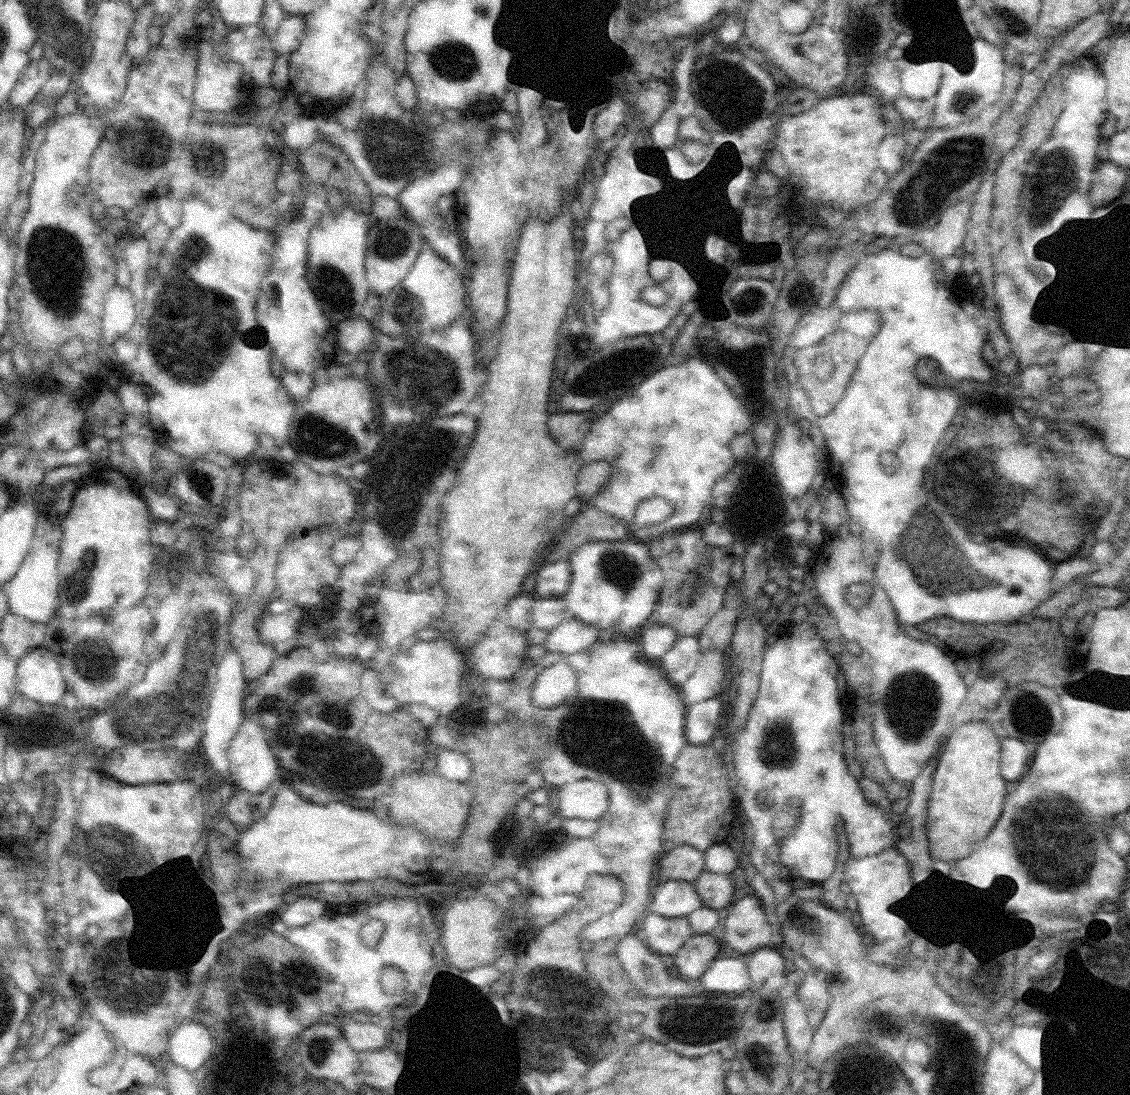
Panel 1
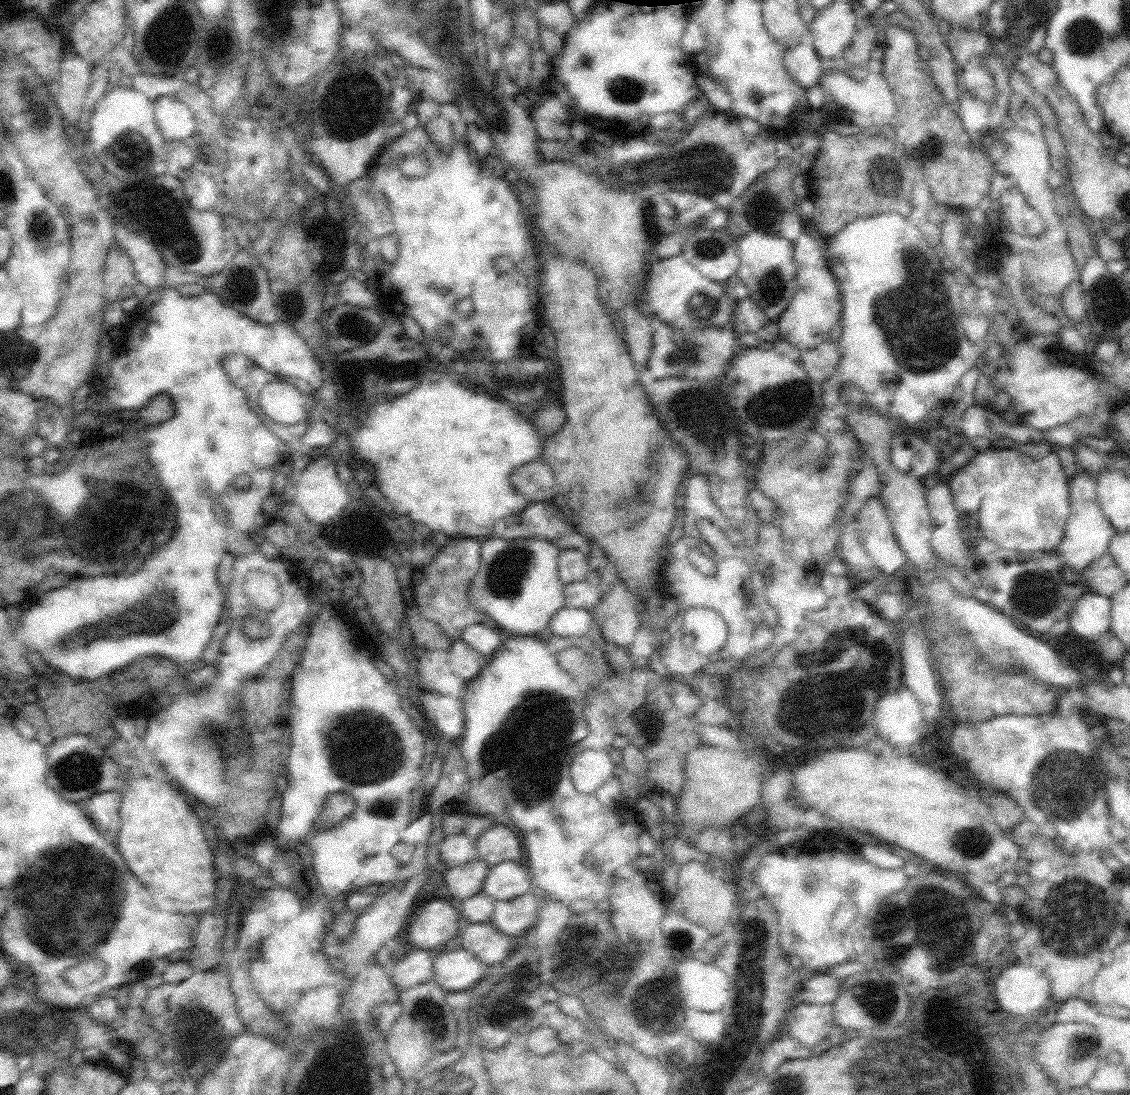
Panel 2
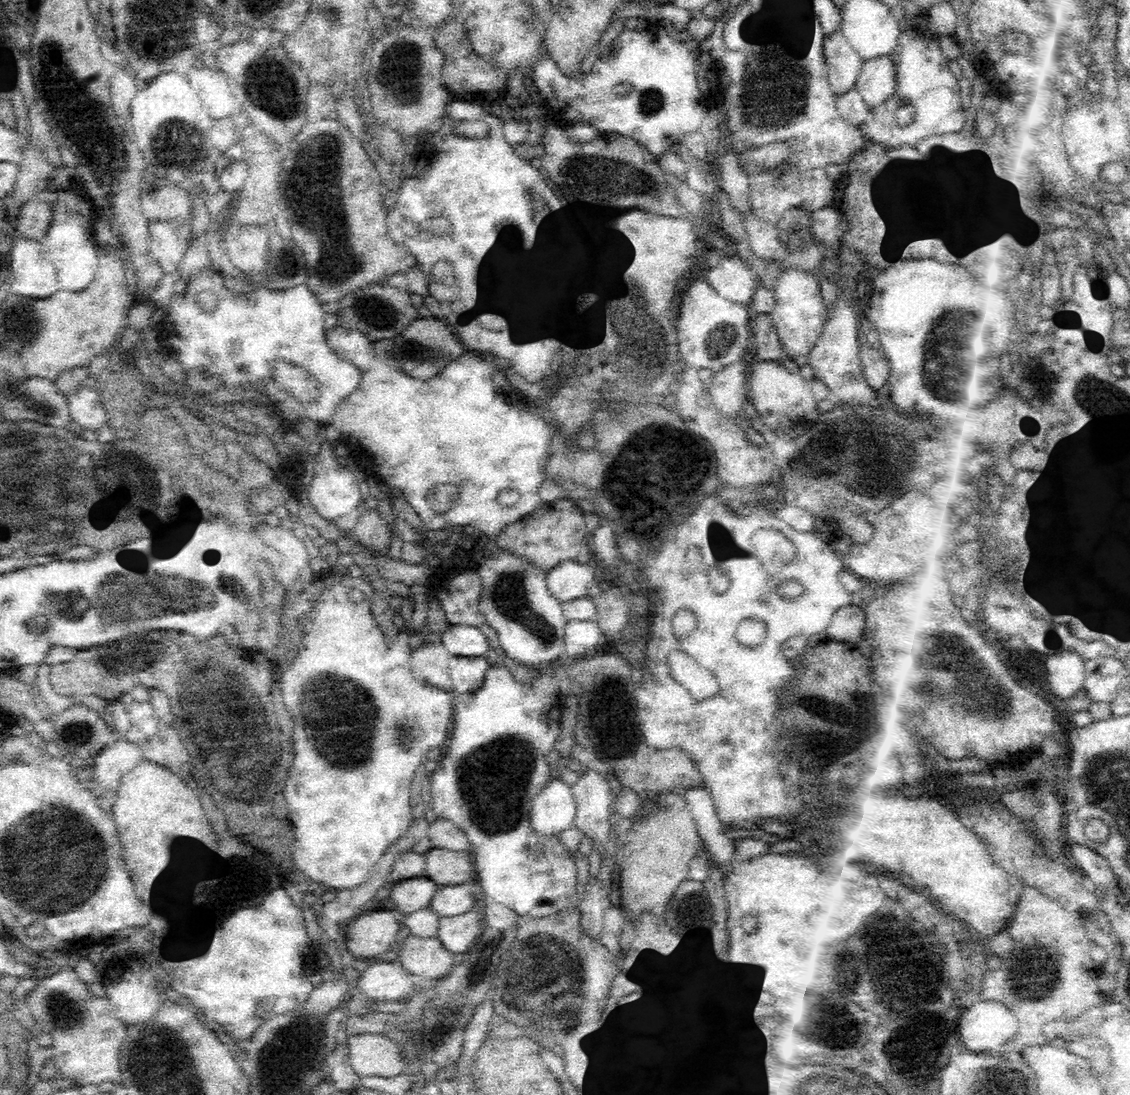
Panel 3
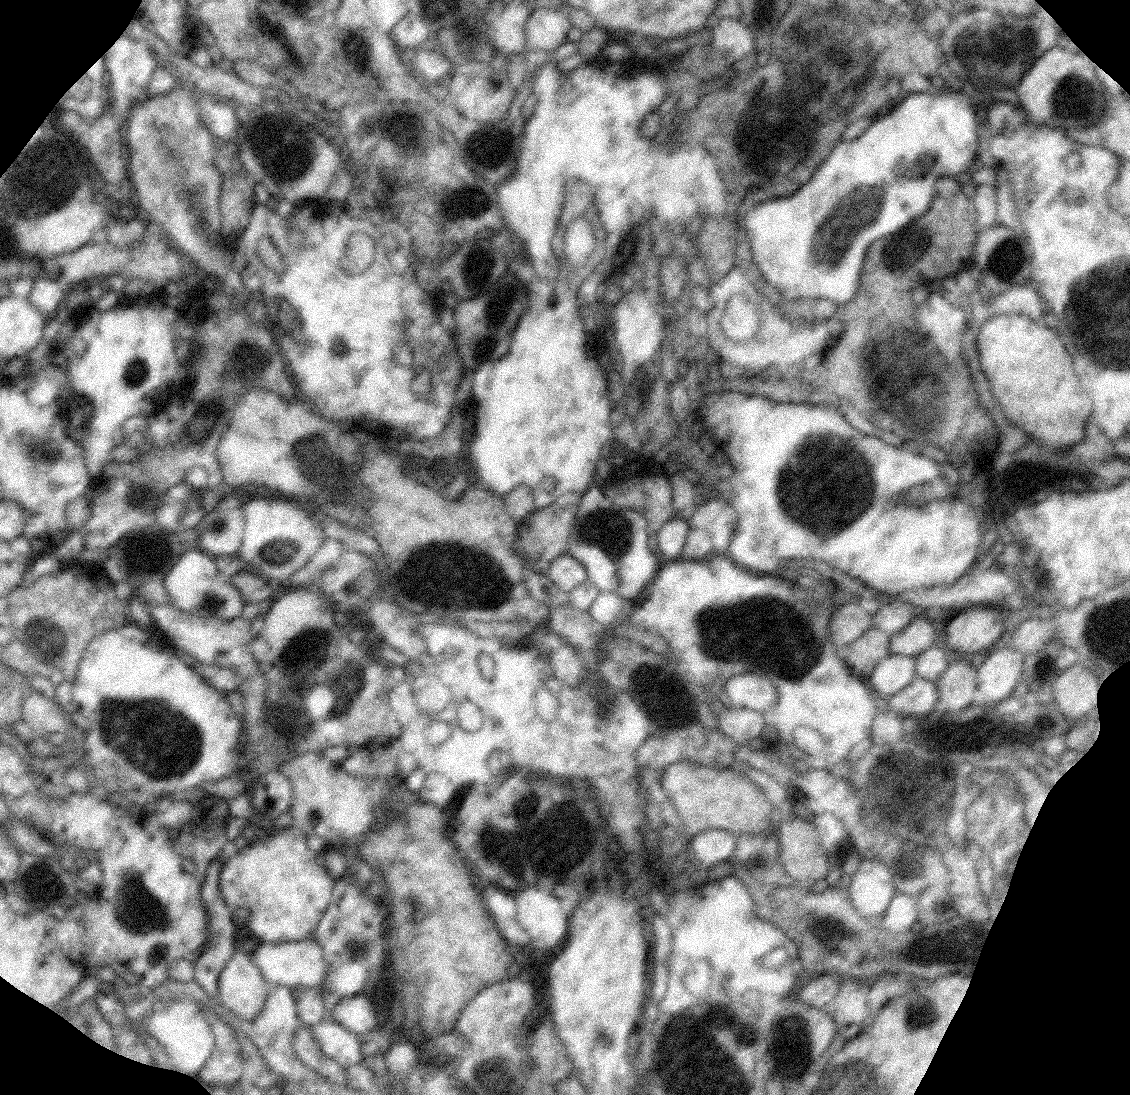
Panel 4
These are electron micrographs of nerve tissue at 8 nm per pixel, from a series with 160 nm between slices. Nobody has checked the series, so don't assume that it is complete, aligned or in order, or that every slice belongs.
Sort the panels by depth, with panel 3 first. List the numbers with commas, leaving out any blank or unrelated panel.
3, 4, 2, 1

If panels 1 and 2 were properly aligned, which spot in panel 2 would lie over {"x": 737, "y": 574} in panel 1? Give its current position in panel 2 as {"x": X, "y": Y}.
{"x": 397, "y": 586}

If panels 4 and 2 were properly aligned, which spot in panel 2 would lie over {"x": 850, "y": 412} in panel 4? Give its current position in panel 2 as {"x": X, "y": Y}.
{"x": 286, "y": 722}

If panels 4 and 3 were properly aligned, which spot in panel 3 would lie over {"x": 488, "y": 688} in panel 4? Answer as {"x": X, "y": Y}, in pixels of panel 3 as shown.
{"x": 729, "y": 595}

